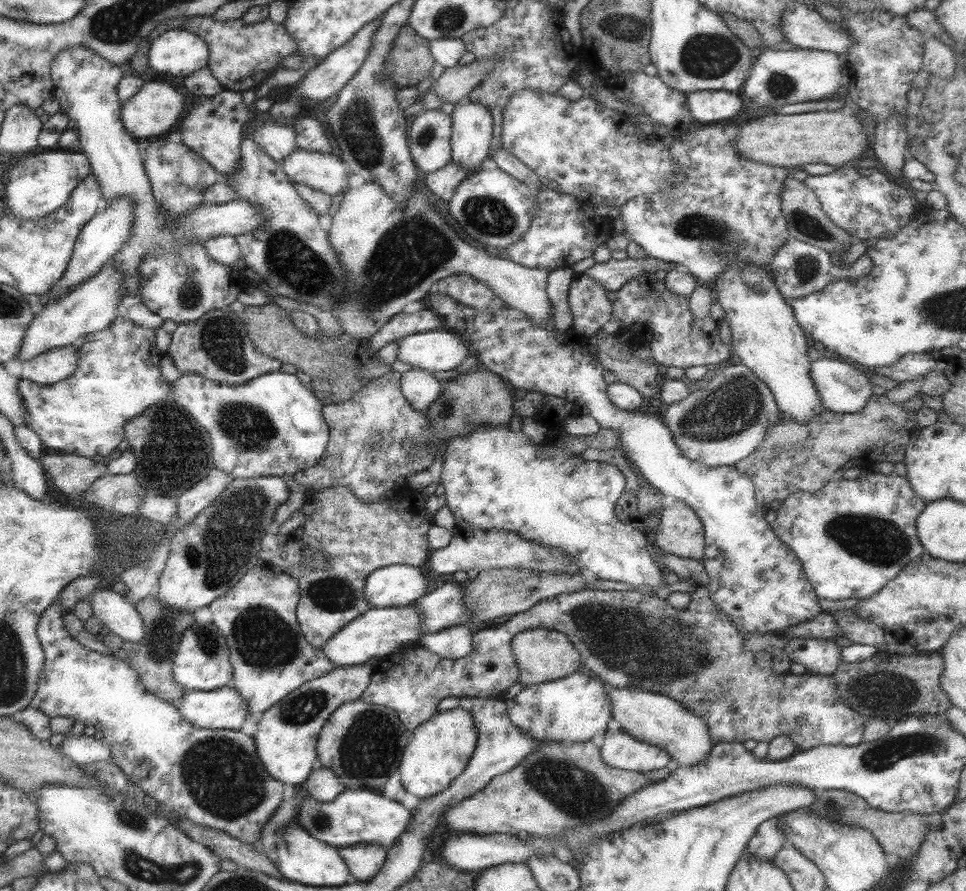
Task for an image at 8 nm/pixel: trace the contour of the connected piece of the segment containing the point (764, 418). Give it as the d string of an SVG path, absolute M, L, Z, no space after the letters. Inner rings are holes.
M730 365L718 369L710 375L704 385L705 387L698 393L689 394L680 402L664 406L664 416L661 417L672 431L681 454L686 458L714 468L732 466L738 460L744 460L746 456L750 456L762 444L766 430L776 426L776 422L782 414L775 404L771 390L748 368Z

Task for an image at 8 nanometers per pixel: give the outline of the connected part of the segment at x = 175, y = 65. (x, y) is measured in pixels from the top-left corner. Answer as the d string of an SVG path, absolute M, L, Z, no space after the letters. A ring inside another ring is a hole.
M177 27L152 41L147 58L151 72L184 78L208 66L208 43L200 35Z

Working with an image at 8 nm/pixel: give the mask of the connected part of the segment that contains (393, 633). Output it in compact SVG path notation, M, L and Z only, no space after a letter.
M416 604L403 607L372 607L360 617L349 622L343 629L330 638L321 647L322 653L336 667L361 665L370 659L390 654L404 642L418 641L420 637L420 613Z

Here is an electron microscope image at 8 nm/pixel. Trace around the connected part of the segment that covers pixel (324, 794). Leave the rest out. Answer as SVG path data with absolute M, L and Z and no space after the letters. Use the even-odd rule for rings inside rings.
M324 767L322 770L312 772L309 778L302 784L306 788L308 798L317 802L331 802L344 792L344 784L331 768Z

